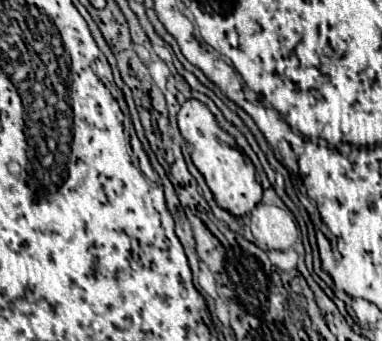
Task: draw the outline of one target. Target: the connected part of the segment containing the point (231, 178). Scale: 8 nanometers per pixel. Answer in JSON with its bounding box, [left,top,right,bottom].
[178,101,262,217]

